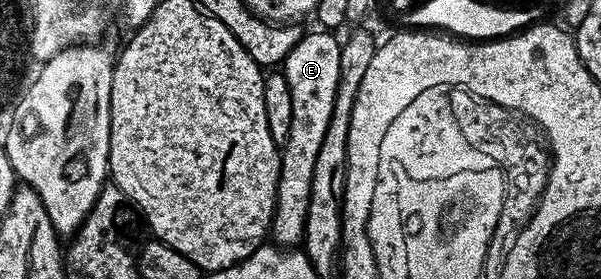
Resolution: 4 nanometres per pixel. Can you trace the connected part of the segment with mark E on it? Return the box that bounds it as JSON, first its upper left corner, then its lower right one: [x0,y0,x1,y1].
[268,29,342,249]

